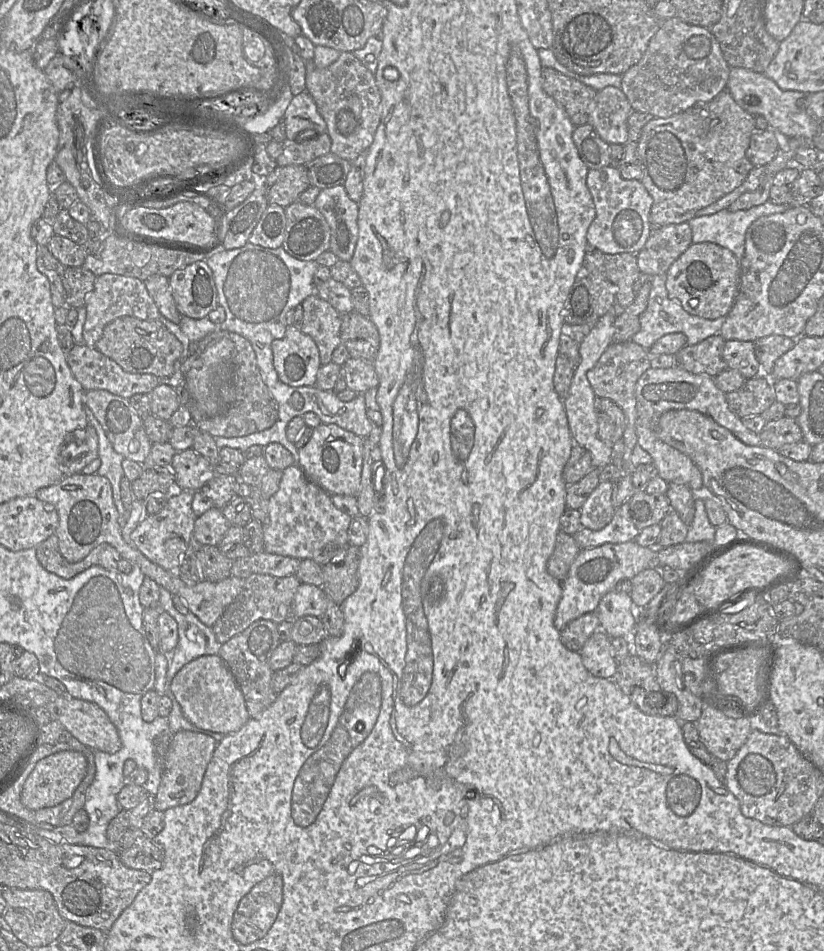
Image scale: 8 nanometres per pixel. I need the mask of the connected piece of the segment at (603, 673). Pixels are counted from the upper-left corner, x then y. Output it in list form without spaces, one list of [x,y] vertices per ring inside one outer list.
[[[597,631],[580,650],[583,665],[595,677],[613,680],[618,661],[612,654],[609,636]]]

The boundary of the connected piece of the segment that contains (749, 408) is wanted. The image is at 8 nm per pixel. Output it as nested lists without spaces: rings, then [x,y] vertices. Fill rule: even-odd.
[[[764,374],[746,379],[741,388],[726,394],[726,400],[741,419],[762,415],[776,401],[773,381]]]

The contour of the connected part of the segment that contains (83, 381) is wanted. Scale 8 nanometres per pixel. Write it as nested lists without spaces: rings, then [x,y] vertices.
[[[75,344],[66,353],[67,363],[75,379],[85,391],[106,390],[114,395],[131,398],[135,394],[150,394],[159,385],[159,378],[151,374],[131,374],[125,372],[117,363],[95,348]]]

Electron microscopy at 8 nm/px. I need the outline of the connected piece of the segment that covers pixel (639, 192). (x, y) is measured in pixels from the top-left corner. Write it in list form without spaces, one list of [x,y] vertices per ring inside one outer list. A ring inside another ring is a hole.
[[[612,166],[589,169],[586,184],[596,210],[595,218],[587,231],[588,248],[606,254],[637,254],[653,231],[649,220],[653,199],[645,186],[640,180],[623,179],[617,168]]]

